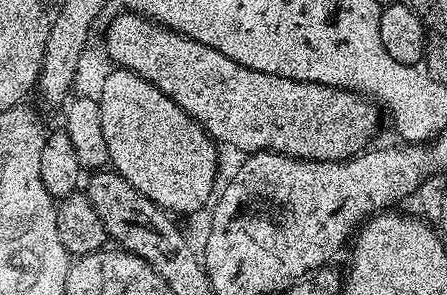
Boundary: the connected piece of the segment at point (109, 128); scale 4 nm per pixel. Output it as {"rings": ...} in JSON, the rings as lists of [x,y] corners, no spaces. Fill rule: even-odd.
{"rings":[[[112,69],[100,91],[102,133],[106,136],[108,161],[114,170],[130,181],[138,193],[173,216],[192,215],[204,206],[207,208],[217,190],[218,147],[212,136],[204,132],[204,127],[166,97],[162,89],[133,71]]]}

